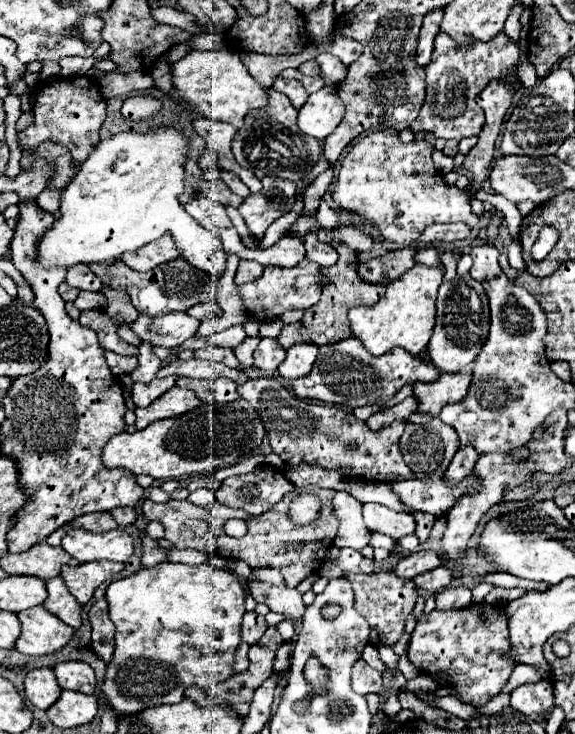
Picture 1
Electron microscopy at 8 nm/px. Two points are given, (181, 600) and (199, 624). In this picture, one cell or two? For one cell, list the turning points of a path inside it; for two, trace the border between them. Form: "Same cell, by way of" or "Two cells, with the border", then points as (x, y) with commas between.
Same cell, by way of (185, 615)

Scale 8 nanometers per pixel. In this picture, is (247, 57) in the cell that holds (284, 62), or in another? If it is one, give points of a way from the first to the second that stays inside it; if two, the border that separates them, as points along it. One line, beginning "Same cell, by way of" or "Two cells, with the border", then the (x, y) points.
Same cell, by way of (265, 66)

